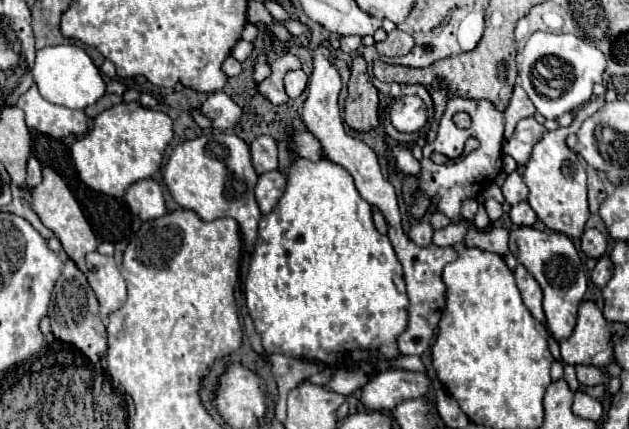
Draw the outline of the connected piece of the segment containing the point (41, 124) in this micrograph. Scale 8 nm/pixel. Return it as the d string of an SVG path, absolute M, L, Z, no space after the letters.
M35 84L17 100L17 106L25 112L27 126L39 130L41 134L49 134L53 138L65 138L83 134L87 130L87 118L83 110L71 110L47 102L39 94Z

